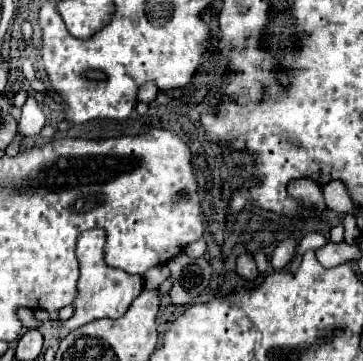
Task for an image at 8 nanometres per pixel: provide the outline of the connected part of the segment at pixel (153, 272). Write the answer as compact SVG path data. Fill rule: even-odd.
M153 266L153 268L149 268L149 270L145 272L145 276L143 276L145 288L147 288L147 290L153 290L153 288L161 286L161 282L167 280L167 276L169 276L169 268L167 268L167 266Z

